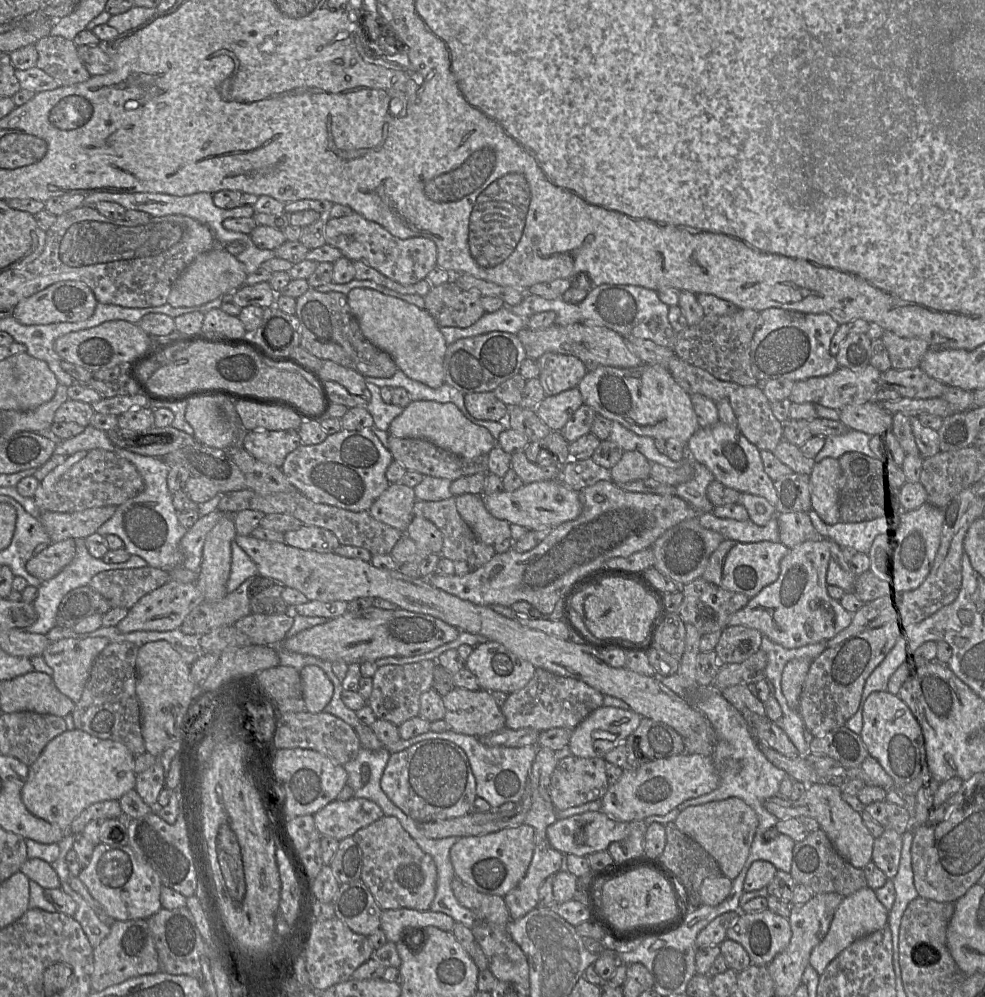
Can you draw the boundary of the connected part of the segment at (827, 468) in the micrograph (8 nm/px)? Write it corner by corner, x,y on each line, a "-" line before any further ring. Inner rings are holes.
824,458
816,462
809,477
812,510
827,524
840,522
838,460

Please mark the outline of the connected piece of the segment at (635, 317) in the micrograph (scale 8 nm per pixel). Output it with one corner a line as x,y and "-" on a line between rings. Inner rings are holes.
626,284
593,286
585,299
578,304
567,303
562,297
546,299
536,294
526,293
521,303
510,309
524,319
540,312
552,311
556,314
555,324
560,326
584,323
609,328
621,336
648,339
671,349
676,344
677,333
668,320
669,306
659,299
655,290
642,286

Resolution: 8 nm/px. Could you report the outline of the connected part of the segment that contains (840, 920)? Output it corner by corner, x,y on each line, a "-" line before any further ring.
863,888
844,897
837,908
826,936
812,950
809,965
822,974
828,964
856,940
887,926
888,910
879,901
874,890

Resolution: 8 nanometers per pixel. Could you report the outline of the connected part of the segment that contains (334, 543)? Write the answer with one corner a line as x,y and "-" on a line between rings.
303,524
299,529
284,533
287,545
319,553
335,553
341,545
329,530

